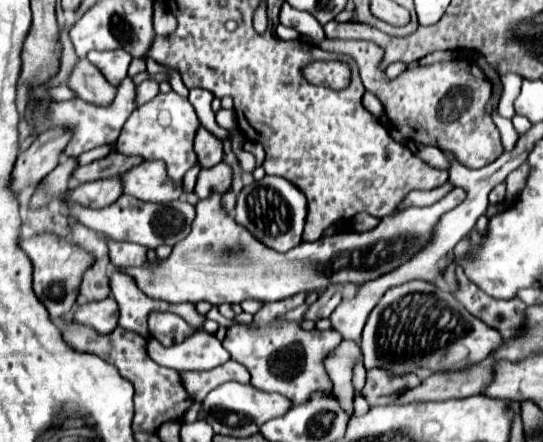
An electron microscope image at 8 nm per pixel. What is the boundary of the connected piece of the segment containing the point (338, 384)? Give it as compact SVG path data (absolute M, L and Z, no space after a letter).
M341 341L339 349L327 357L325 369L333 381L333 391L339 397L341 407L347 415L353 415L354 387L351 385L351 369L359 359L359 345L353 341Z

